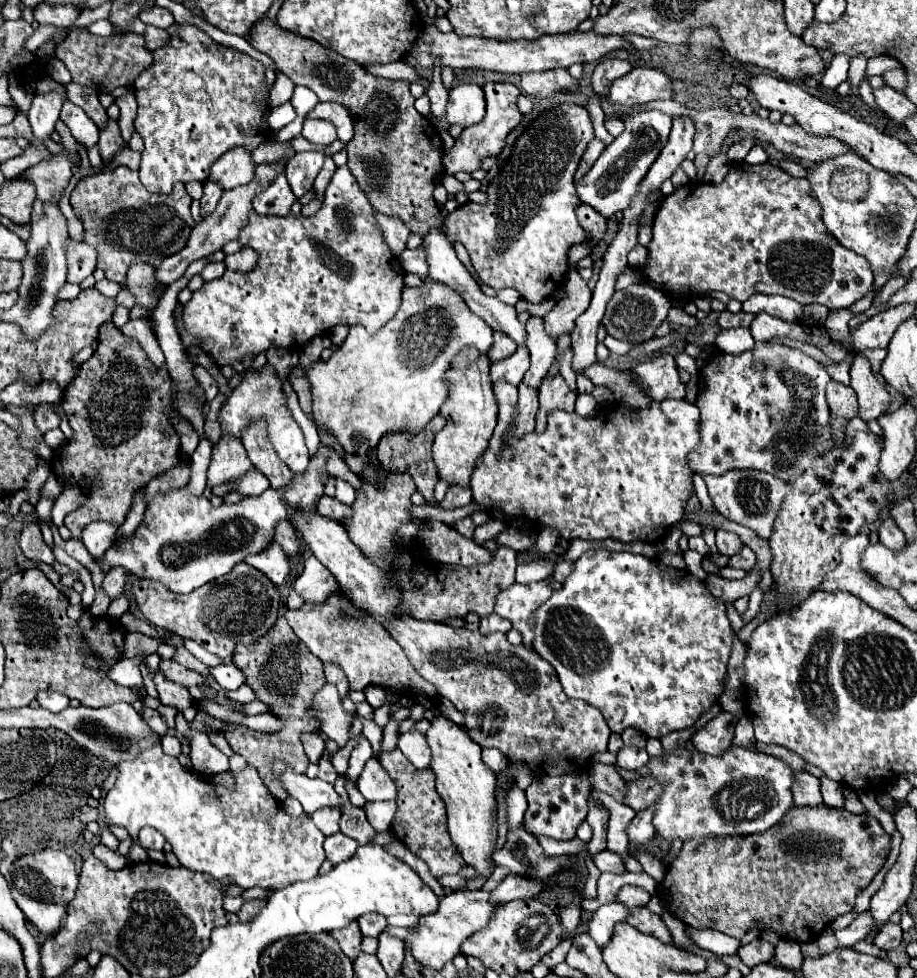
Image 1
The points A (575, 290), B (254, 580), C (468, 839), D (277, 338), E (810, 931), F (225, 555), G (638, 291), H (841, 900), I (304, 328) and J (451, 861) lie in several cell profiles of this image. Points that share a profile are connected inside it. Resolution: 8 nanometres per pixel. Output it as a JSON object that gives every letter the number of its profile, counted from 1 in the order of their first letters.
{"A":1,"B":2,"C":3,"D":4,"E":5,"F":6,"G":7,"H":5,"I":4,"J":8}

